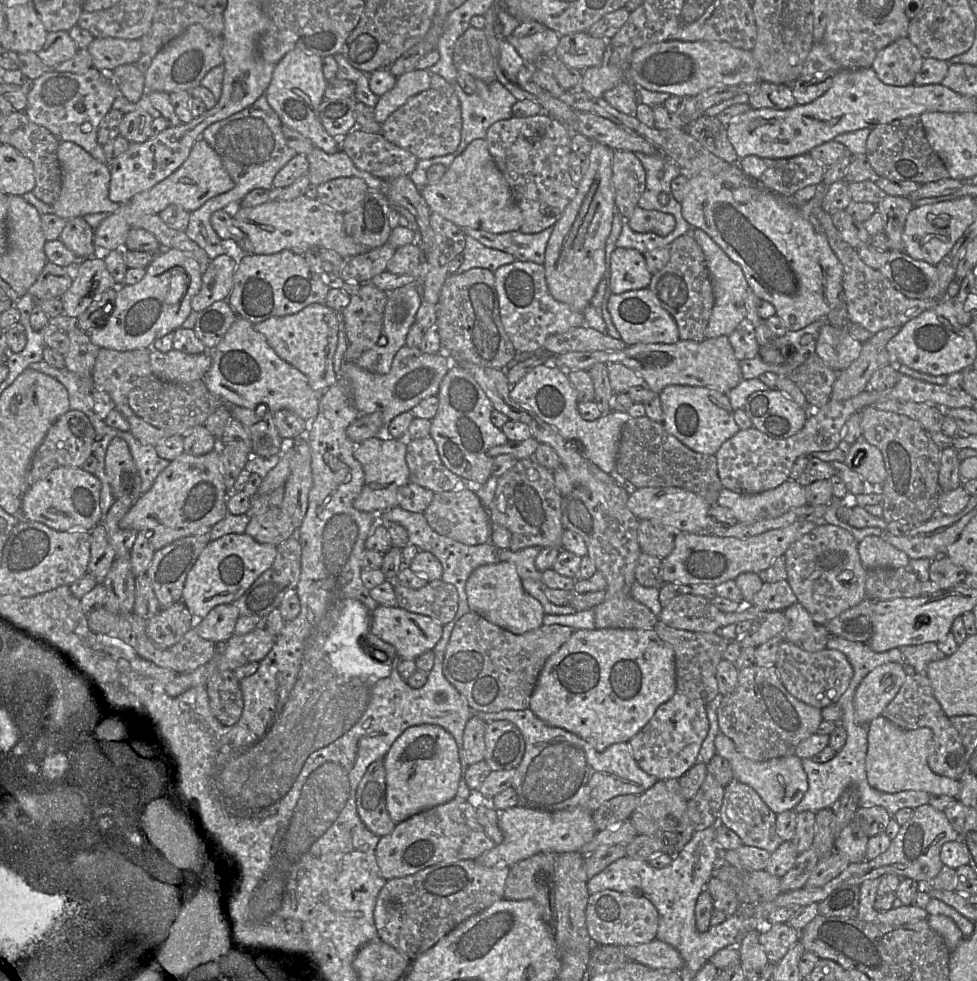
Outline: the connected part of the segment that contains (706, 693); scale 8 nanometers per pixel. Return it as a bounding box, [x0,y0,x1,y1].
[654,621,731,704]

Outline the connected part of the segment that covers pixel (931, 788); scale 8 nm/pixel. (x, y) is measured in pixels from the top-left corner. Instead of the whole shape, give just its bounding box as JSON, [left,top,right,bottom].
[865,715,961,799]

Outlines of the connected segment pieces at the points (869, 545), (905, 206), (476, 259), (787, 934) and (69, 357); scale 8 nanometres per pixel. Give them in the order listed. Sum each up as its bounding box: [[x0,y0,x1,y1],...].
[[858,536,909,570],[876,195,913,251],[456,235,516,273],[759,923,799,964],[64,327,100,378]]

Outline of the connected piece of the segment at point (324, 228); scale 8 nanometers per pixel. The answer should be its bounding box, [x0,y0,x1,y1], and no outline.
[223,195,371,259]

